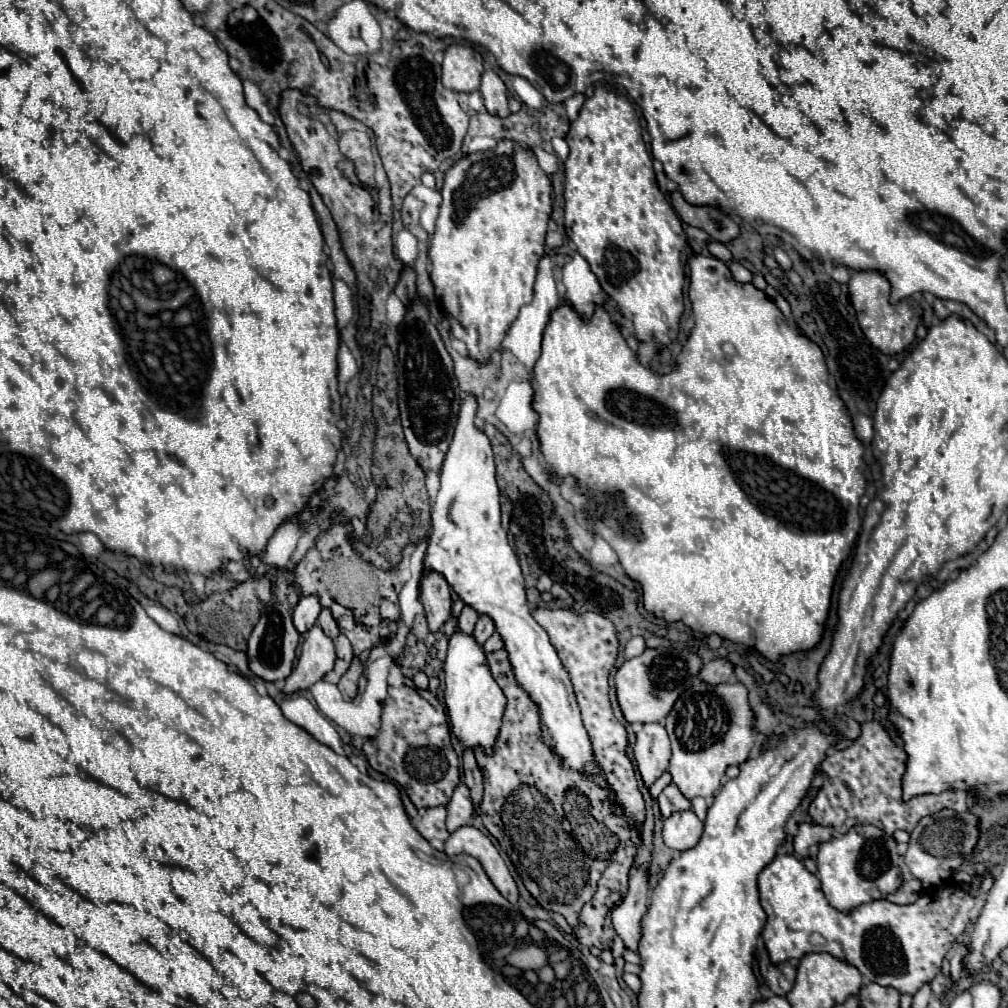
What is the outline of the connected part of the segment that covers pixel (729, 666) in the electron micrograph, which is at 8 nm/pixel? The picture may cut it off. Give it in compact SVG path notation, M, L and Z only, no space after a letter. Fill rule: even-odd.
M717 657L717 659L709 661L709 663L703 667L701 679L703 679L703 681L709 681L709 683L713 683L713 685L731 681L731 679L733 679L733 663L729 663L727 659Z

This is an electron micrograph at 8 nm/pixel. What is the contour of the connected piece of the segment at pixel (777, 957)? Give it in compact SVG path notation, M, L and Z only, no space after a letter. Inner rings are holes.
M777 855L759 873L759 895L761 907L767 913L761 935L773 963L825 951L855 965L869 981L911 995L939 973L943 957L951 943L965 931L975 905L975 899L959 887L941 885L935 893L923 893L913 905L895 905L881 899L843 913L827 903L819 879L795 855ZM813 935L821 935L825 943L811 943L809 939Z

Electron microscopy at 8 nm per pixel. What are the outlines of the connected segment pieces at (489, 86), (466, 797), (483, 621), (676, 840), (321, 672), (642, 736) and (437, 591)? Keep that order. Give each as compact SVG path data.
M487 69L481 75L481 87L479 93L485 101L485 107L491 115L497 117L507 117L509 115L509 107L507 107L507 89L505 83L497 77L497 73L493 73L491 69Z
M459 783L457 789L453 791L451 801L447 803L447 831L453 833L459 827L471 823L471 815L473 815L473 803L469 789L465 783Z
M481 615L479 617L479 621L477 621L477 625L475 625L475 631L473 631L473 637L477 639L477 643L485 643L489 637L491 637L491 633L495 631L495 623L493 623L493 619L491 617L487 617L487 615Z
M691 809L673 813L663 821L665 845L675 851L685 851L697 845L701 833L703 833L703 821L699 821L699 817Z
M313 625L309 631L301 633L297 653L297 665L285 679L283 687L283 693L287 695L309 689L335 665L335 645L319 625Z
M645 723L643 729L637 733L633 751L639 763L639 773L643 777L643 783L651 787L655 779L663 771L667 771L671 759L671 745L665 727L661 723Z
M422 574L419 582L419 600L427 615L429 631L439 631L439 627L451 617L453 603L449 584L441 574Z

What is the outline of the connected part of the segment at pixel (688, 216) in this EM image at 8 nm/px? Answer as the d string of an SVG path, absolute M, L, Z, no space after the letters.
M675 191L671 195L671 205L673 205L673 209L677 211L677 215L681 217L683 223L707 231L719 243L729 243L729 241L739 237L739 225L733 223L729 213L725 213L725 211L721 211L717 207L689 205L681 197L679 191Z

